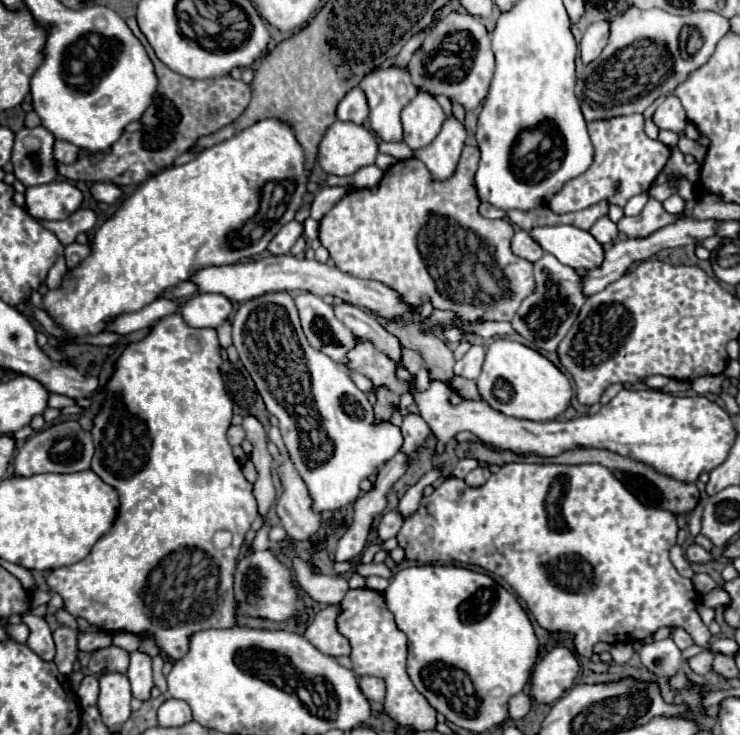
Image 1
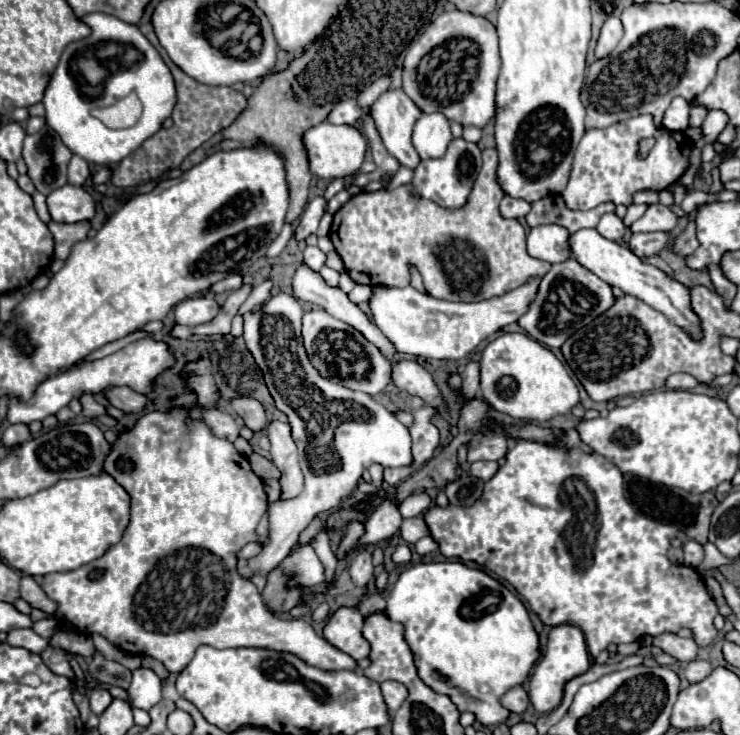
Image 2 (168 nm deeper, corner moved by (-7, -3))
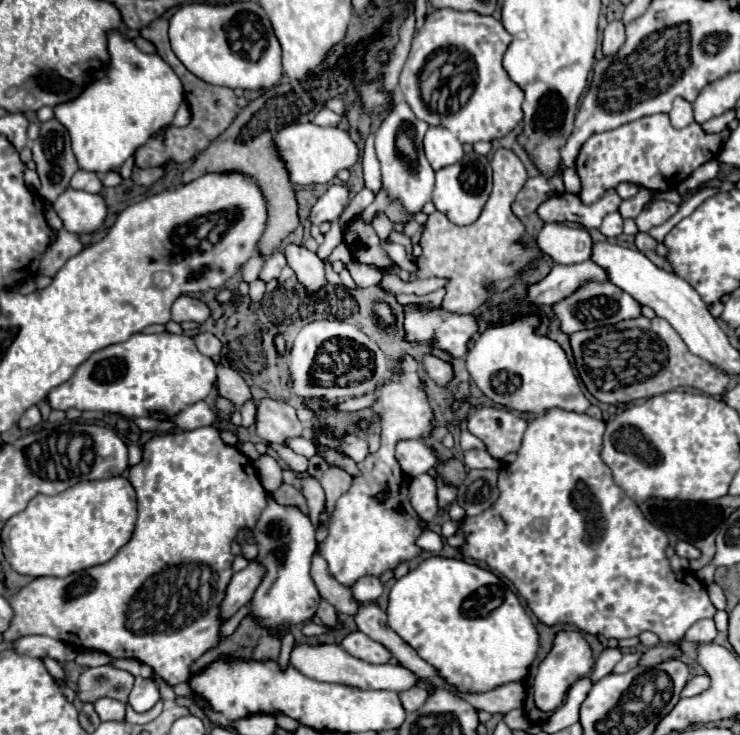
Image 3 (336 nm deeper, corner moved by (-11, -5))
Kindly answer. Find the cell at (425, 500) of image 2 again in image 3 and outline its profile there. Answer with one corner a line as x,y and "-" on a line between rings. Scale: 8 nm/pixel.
437,482
437,506
445,508
447,504
451,504
455,500
455,488

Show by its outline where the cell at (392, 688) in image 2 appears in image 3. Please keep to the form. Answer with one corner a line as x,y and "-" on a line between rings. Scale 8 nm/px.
415,686
415,688
409,688
407,692
399,692
399,700
401,700
401,704
403,704
403,708
407,710
407,712
413,712
413,710
417,710
419,706
423,706
423,702
427,700
427,688
425,686

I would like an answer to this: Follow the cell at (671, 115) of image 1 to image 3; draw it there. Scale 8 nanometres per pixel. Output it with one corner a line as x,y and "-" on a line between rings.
677,98
673,102
673,110
669,112
669,118
671,118
671,126
673,128
685,128
693,122
693,110
691,110
691,104
683,98

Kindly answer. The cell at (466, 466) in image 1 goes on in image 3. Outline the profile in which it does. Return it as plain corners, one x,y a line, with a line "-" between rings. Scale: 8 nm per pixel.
477,408
469,416
469,432
483,440
487,452
495,460
517,452
521,446
527,422
507,408

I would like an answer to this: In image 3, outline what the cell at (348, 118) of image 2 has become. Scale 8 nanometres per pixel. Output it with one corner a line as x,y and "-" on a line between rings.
321,110
317,116
315,116
315,120
313,120
313,124
317,124
317,126
339,126
339,122
341,122
341,114
335,114
333,110

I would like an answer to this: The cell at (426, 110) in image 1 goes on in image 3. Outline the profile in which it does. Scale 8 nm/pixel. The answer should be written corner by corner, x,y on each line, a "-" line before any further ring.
429,126
423,138
423,148
425,148
425,156
429,164
433,166
433,170
455,164
463,158
463,146
459,144
453,132
447,132
447,128

